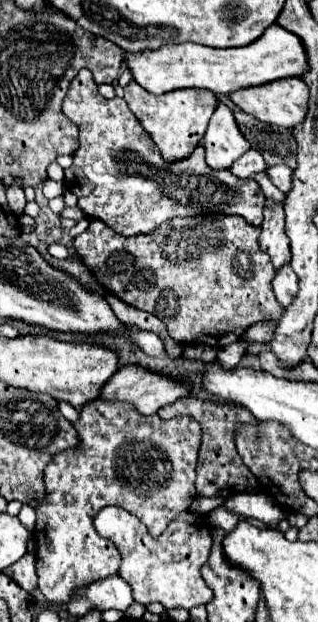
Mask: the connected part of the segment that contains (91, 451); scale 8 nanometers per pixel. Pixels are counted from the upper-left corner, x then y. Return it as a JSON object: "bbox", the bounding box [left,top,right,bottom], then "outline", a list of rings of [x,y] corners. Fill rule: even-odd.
{"bbox":[35,401,201,603],"outline":[[[89,401],[79,411],[79,419],[73,423],[79,445],[65,449],[47,463],[45,467],[45,497],[37,511],[35,523],[35,543],[37,543],[37,587],[51,603],[67,603],[73,589],[89,585],[109,575],[117,575],[121,565],[121,555],[117,547],[99,537],[93,527],[95,515],[107,507],[117,505],[135,515],[153,537],[163,533],[173,517],[181,511],[187,511],[195,501],[195,465],[201,445],[199,423],[191,417],[173,417],[169,421],[159,419],[157,415],[141,415],[131,403],[125,401]],[[135,489],[153,489],[149,495],[137,495]]]}

